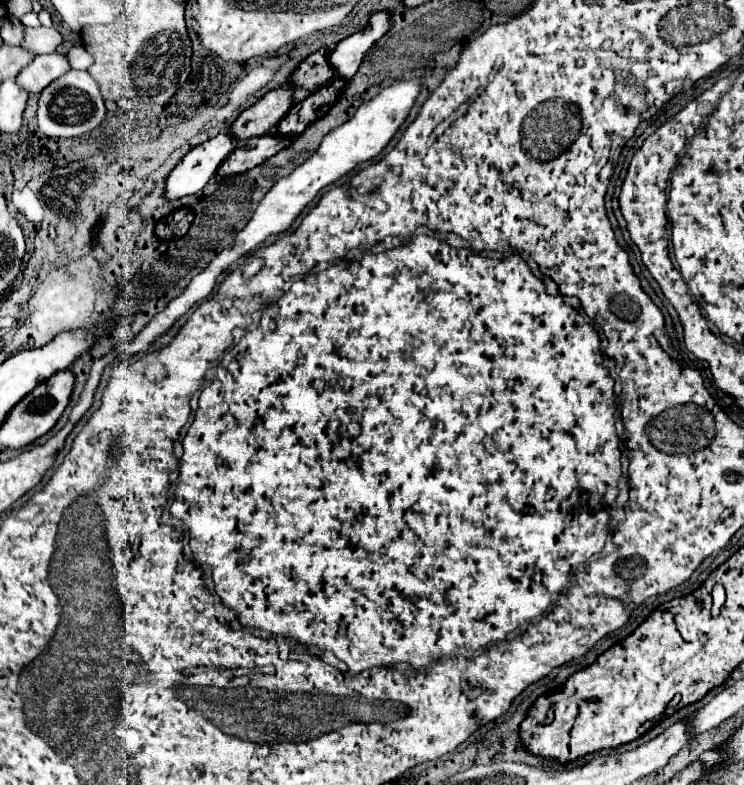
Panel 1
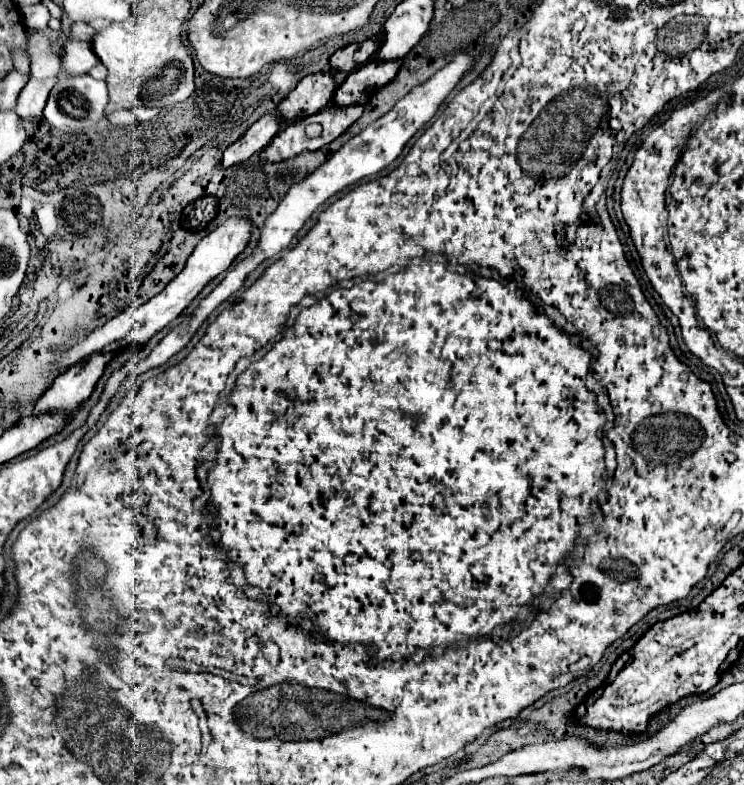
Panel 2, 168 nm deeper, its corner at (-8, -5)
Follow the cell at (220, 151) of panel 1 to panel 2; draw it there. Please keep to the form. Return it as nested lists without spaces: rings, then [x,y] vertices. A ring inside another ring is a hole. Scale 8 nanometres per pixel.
[[[273,112],[259,118],[237,142],[233,142],[231,146],[225,148],[223,158],[219,160],[217,168],[227,170],[231,166],[237,166],[237,164],[249,160],[253,154],[257,154],[271,142],[271,138],[277,134],[277,130],[279,130],[279,118]]]

